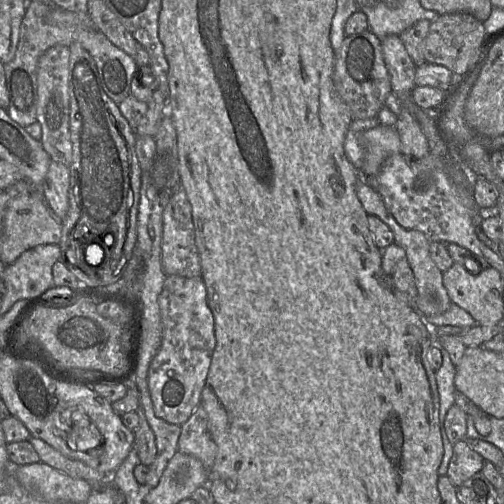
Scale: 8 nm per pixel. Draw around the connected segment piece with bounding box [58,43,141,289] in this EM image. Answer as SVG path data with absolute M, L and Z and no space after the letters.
M79 43L70 44L69 51L70 51L70 55L69 55L70 139L72 143L73 160L72 160L72 165L69 168L69 171L70 171L69 209L64 219L61 220L62 233L61 233L61 239L58 246L60 247L61 255L63 255L63 253L66 253L65 259L68 258L71 261L71 262L68 262L68 264L70 266L77 265L77 261L74 258L74 256L79 255L79 253L77 253L79 251L81 251L81 253L84 253L84 250L81 250L80 244L74 239L73 237L74 230L80 229L80 225L85 225L87 227L96 228L102 233L106 233L106 231L108 231L107 237L109 236L111 237L107 238L105 241L103 241L104 238L102 237L100 238L88 237L89 244L90 243L103 244L104 261L101 265L97 267L91 267L91 269L85 270L85 272L94 280L107 280L107 281L104 281L103 286L101 286L101 289L105 289L109 285L113 285L114 283L116 283L123 277L124 272L127 268L127 265L131 259L134 247L136 245L138 207L139 207L139 201L140 201L140 187L141 187L141 169L139 166L139 162L138 162L138 158L137 158L136 150L135 150L136 134L130 127L128 121L122 116L119 106L116 103L114 103L105 93L96 64L93 58L90 56L90 54Z

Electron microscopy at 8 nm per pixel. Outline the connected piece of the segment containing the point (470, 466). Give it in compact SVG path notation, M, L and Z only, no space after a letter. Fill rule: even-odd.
M460 440L453 446L453 455L446 475L455 487L460 486L472 475L480 472L483 463L484 458L474 451L466 440Z

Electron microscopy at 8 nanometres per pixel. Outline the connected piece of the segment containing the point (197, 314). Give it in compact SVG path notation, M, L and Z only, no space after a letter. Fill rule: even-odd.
M167 275L158 299L163 339L151 361L148 388L155 415L171 424L185 423L198 405L216 346L215 320L201 277Z

